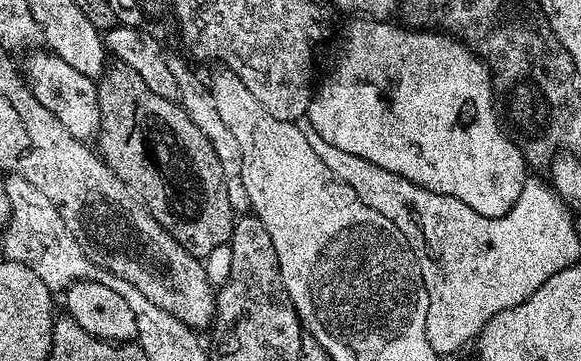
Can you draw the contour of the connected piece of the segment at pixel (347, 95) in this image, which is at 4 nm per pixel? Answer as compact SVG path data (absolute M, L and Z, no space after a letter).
M358 18L350 26L346 34L346 47L342 50L342 59L338 67L326 78L322 87L313 91L308 111L308 121L328 144L340 148L344 152L352 152L352 156L364 156L364 160L372 160L372 164L380 164L380 168L388 168L388 172L396 172L404 176L404 180L412 180L420 188L428 188L428 192L440 192L444 196L452 196L460 200L460 204L468 204L472 212L480 212L480 216L495 218L504 216L516 204L522 191L522 183L528 177L528 163L519 152L518 146L510 139L500 125L500 114L496 109L494 88L490 80L490 70L478 55L473 54L466 45L455 40L451 35L433 30L415 30L405 25L387 20L377 22L375 18Z

